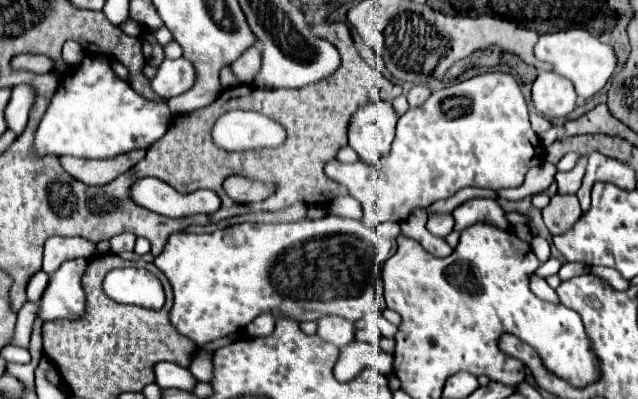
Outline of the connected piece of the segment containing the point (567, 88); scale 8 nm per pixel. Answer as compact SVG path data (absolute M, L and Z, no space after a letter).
M541 71L533 83L533 105L545 117L567 117L575 109L573 83L553 71Z

